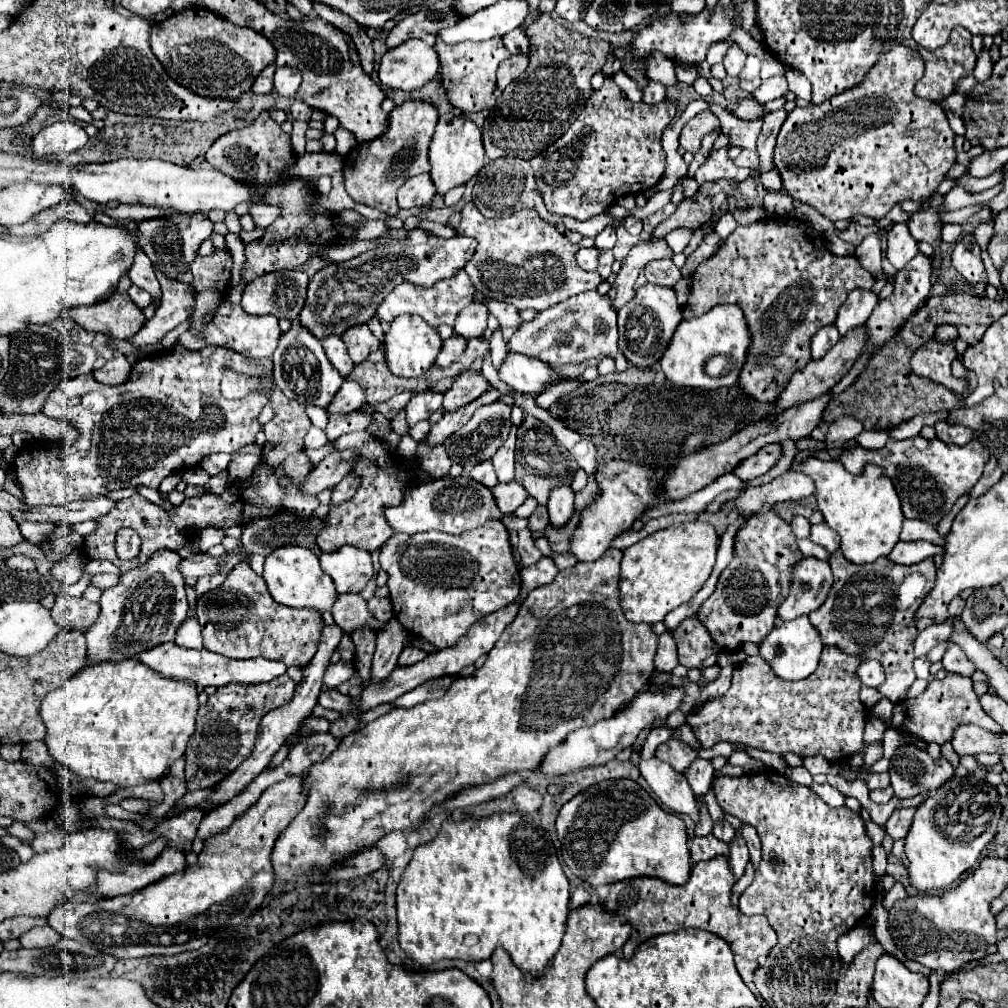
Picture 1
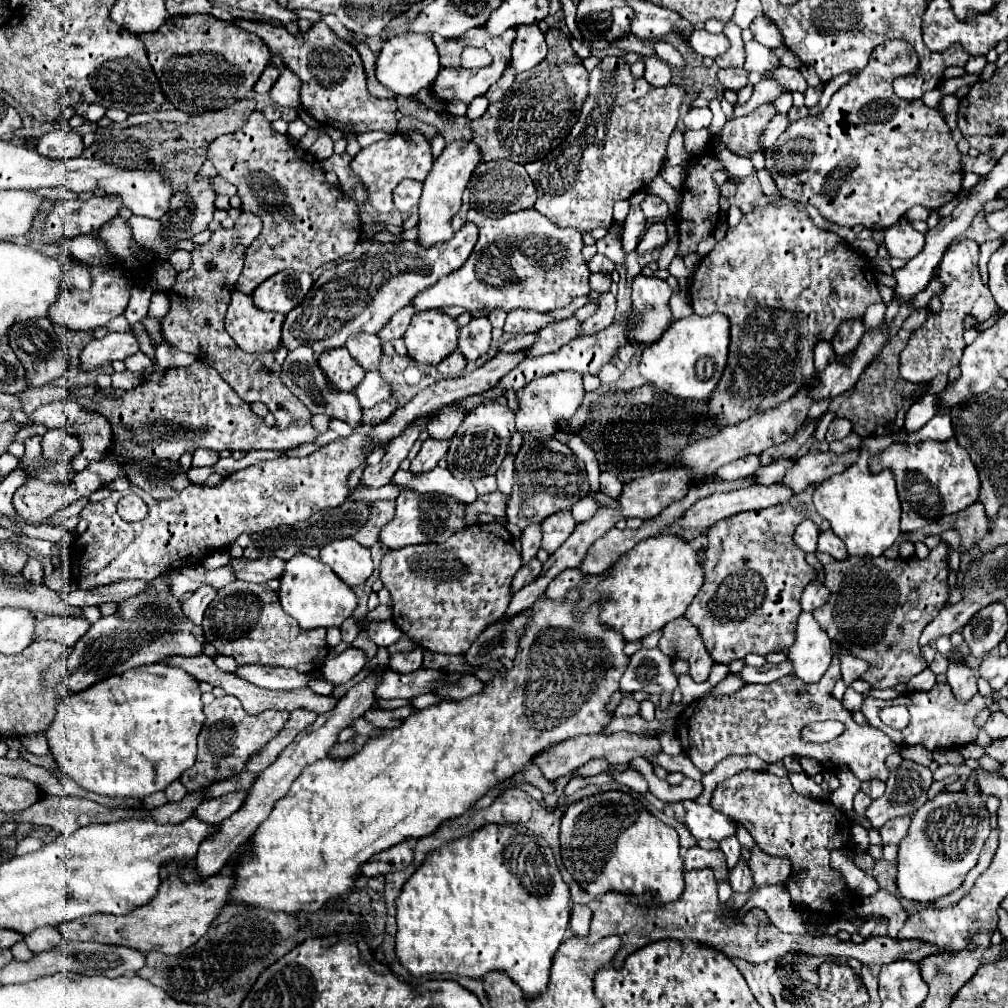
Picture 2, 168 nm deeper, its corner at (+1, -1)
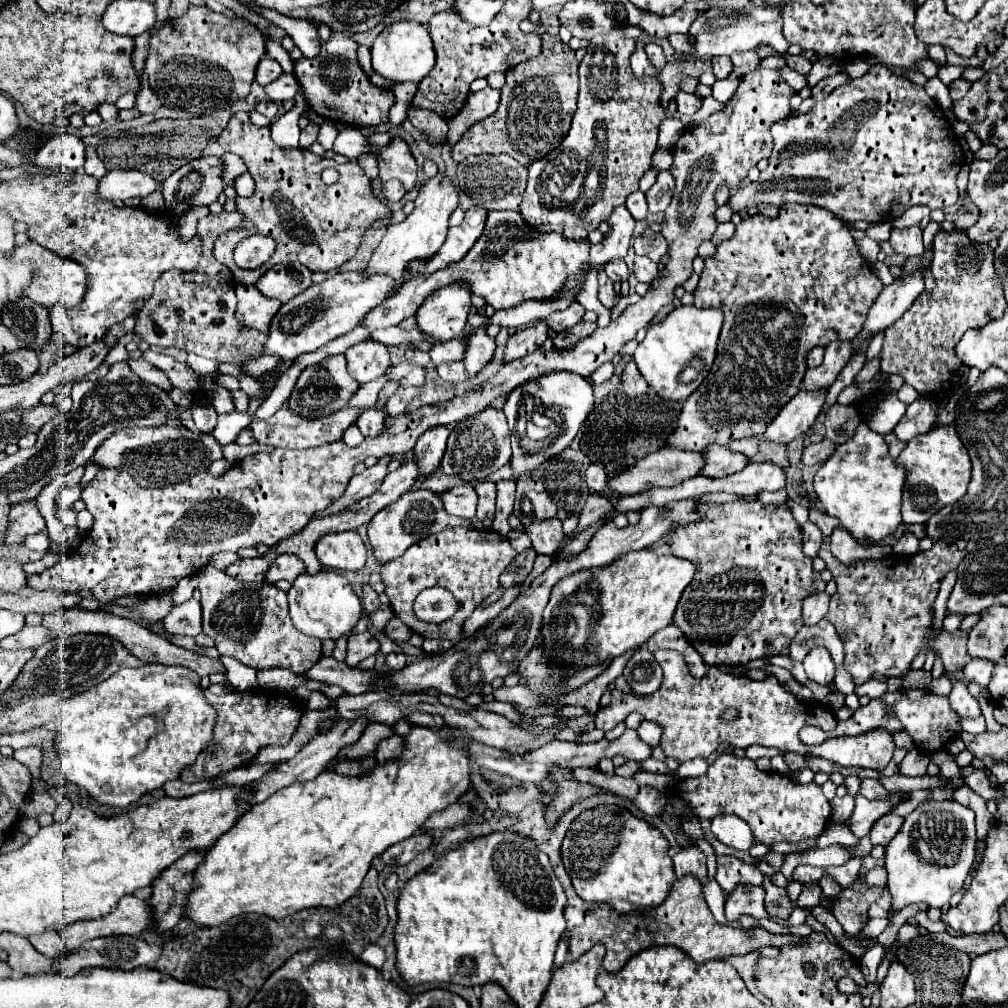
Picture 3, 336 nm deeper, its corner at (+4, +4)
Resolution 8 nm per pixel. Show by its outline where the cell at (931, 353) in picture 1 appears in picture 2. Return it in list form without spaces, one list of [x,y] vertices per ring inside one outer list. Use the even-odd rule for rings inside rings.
[[[962,240],[950,246],[940,262],[938,276],[946,284],[946,292],[940,298],[942,312],[930,314],[924,326],[920,330],[914,330],[914,334],[908,340],[908,346],[900,354],[900,376],[908,382],[930,382],[934,376],[948,374],[954,366],[958,366],[962,358],[962,350],[966,346],[962,340],[962,332],[964,332],[962,320],[966,316],[972,316],[978,324],[982,324],[998,308],[992,294],[986,293],[986,286],[980,280],[978,244],[974,240]]]

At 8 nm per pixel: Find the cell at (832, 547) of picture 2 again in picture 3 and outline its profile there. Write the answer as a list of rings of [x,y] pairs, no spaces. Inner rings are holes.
[[[835,529],[831,535],[831,553],[845,565],[851,565],[855,561],[865,559],[883,559],[893,553],[889,545],[877,545],[877,547],[863,547],[859,545],[845,529]]]

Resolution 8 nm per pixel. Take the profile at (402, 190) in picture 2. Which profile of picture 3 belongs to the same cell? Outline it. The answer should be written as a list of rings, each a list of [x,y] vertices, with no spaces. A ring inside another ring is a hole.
[[[391,179],[391,181],[385,181],[385,185],[383,185],[383,195],[385,195],[387,201],[395,203],[395,201],[401,201],[401,199],[405,197],[405,189],[403,189],[403,185],[401,185],[399,181]]]

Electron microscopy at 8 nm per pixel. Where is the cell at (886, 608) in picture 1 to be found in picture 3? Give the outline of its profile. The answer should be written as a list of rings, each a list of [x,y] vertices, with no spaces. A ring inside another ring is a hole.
[[[823,541],[819,557],[827,563],[827,569],[833,573],[833,581],[837,583],[837,593],[831,597],[829,613],[825,619],[831,621],[835,625],[839,637],[843,637],[845,667],[853,675],[855,685],[865,683],[867,679],[871,679],[873,673],[879,673],[885,677],[903,675],[909,669],[915,655],[923,648],[927,653],[933,651],[941,657],[946,674],[957,673],[963,669],[963,665],[967,663],[967,633],[963,633],[963,631],[948,633],[942,629],[938,635],[935,635],[933,633],[933,603],[935,603],[935,597],[937,597],[943,577],[951,569],[957,569],[957,565],[965,557],[965,551],[959,551],[955,543],[937,541],[925,553],[917,553],[911,557],[891,555],[891,557],[885,557],[879,561],[857,561],[855,565],[847,567],[833,557],[829,545],[831,545],[831,541]]]

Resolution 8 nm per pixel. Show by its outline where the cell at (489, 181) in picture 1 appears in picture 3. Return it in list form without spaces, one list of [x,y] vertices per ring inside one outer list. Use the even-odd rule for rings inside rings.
[[[471,155],[457,165],[457,183],[459,189],[473,199],[475,205],[485,209],[499,209],[499,211],[515,211],[521,203],[527,183],[527,167],[519,165],[513,157],[507,155]]]

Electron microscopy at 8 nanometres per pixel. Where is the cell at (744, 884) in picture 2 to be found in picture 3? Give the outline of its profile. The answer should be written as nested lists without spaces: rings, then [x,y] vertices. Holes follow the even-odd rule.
[[[741,885],[737,887],[725,905],[725,917],[727,921],[739,921],[743,915],[753,917],[753,919],[763,919],[767,917],[767,911],[763,907],[765,899],[765,889],[763,887],[751,887],[751,885]]]

